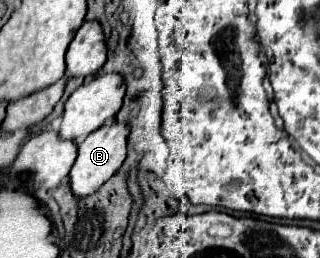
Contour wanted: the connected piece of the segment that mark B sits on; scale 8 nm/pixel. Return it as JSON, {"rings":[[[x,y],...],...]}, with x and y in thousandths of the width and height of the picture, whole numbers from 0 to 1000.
{"rings":[[[338,473],[338,481],[313,488],[306,504],[281,512],[281,527],[244,558],[244,612],[238,612],[238,636],[219,667],[225,744],[238,760],[275,760],[275,752],[300,744],[331,698],[344,698],[369,667],[369,651],[394,620],[400,519],[406,519],[406,496],[394,481]]]}

